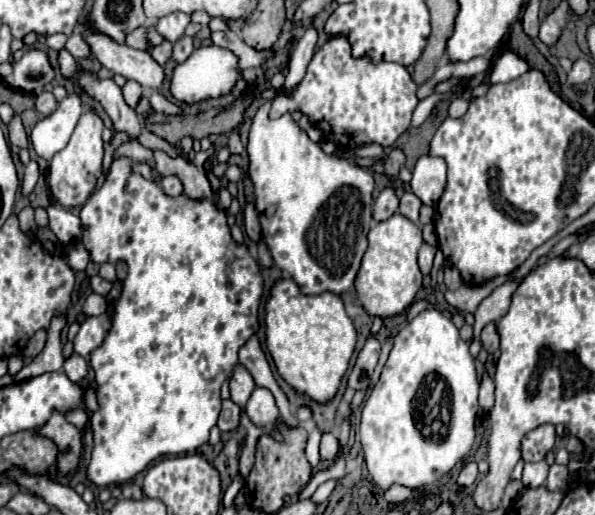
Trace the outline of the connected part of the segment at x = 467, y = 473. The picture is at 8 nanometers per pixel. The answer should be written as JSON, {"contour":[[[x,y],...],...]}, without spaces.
{"contour":[[[470,461],[470,463],[466,463],[464,469],[460,471],[460,477],[458,477],[456,483],[458,483],[460,487],[472,487],[474,481],[476,481],[476,473],[478,473],[478,467],[476,467],[474,461]]]}

